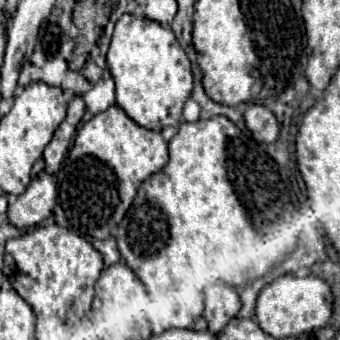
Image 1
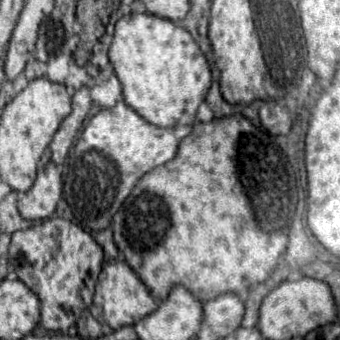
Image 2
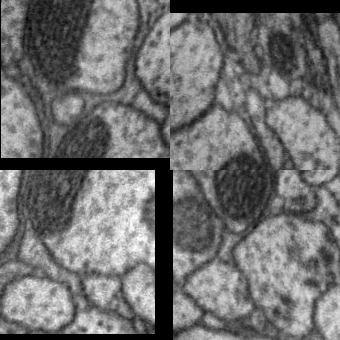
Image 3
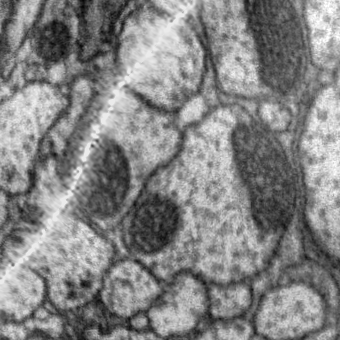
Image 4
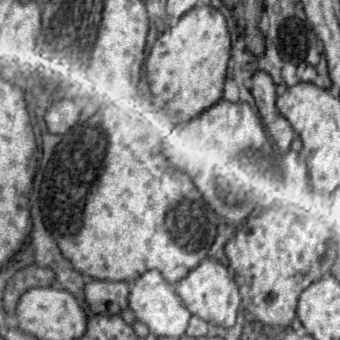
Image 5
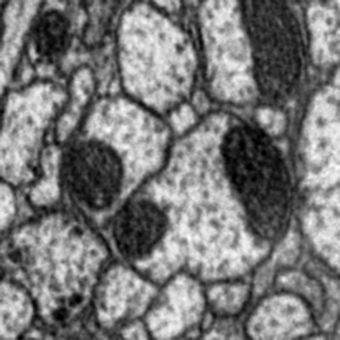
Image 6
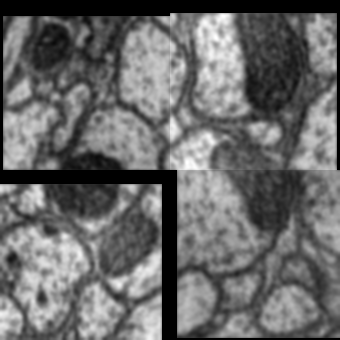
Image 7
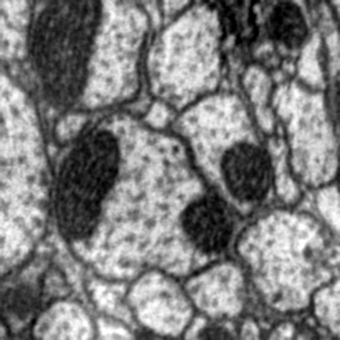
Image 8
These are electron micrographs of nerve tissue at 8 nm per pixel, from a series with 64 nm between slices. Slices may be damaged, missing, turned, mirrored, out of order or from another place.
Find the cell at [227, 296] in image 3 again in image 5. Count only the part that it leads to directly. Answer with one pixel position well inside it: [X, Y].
[209, 291]

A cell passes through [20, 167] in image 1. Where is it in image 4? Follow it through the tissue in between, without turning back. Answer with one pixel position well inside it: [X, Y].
[19, 122]

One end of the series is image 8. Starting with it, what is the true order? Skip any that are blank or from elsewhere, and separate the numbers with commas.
8, 7, 6, 5, 4, 3, 2, 1

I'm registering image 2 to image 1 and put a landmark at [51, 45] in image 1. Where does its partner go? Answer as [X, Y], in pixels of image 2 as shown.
[55, 42]

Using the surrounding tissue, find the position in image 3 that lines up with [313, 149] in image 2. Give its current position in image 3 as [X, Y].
[32, 141]

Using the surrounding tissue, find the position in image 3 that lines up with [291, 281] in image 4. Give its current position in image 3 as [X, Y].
[37, 277]

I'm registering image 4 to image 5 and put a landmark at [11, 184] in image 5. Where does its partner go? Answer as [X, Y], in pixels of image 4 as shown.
[320, 179]

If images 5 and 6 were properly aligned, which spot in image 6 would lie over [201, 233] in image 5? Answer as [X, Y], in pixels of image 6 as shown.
[132, 236]

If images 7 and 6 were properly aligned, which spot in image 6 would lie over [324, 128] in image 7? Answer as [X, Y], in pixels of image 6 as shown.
[325, 120]

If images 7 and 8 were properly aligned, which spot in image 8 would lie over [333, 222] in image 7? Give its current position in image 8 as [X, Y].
[10, 237]

